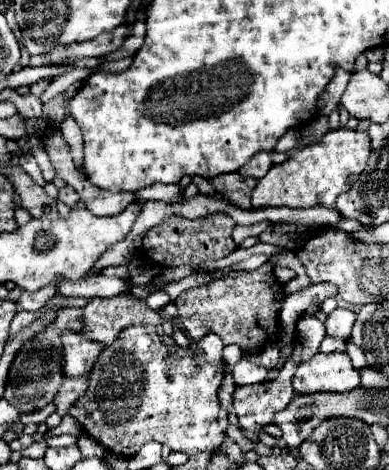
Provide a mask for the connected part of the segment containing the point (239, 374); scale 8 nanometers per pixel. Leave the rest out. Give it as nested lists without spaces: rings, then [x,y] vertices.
[[[240,359],[240,363],[234,367],[234,385],[236,387],[244,387],[244,385],[254,385],[254,383],[262,383],[266,379],[274,379],[278,377],[278,369],[276,371],[266,371],[260,365],[254,365],[246,359]]]

